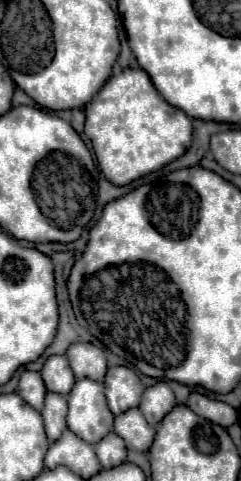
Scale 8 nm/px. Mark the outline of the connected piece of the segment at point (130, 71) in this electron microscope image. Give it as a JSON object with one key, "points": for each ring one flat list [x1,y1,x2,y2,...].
{"points":[[126,68,118,76,112,76,96,94,96,98,90,104,86,104,84,112,84,134,92,144,102,174,116,186,130,184,140,176,160,170,162,166,180,158,192,144,192,118,186,116,180,108,166,104,166,100,158,96,156,88,152,86,146,72,142,72,142,68]]}

